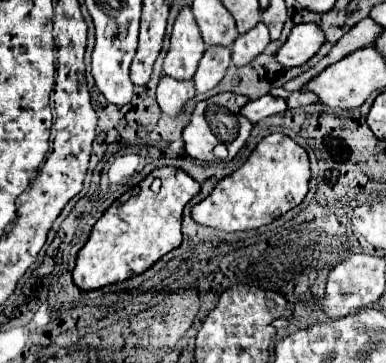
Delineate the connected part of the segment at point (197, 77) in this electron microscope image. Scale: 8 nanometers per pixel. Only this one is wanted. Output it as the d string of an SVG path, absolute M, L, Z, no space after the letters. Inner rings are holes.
M206 46L206 52L198 64L198 70L194 74L194 84L198 92L208 92L214 88L226 74L226 68L230 64L230 48L226 46Z

